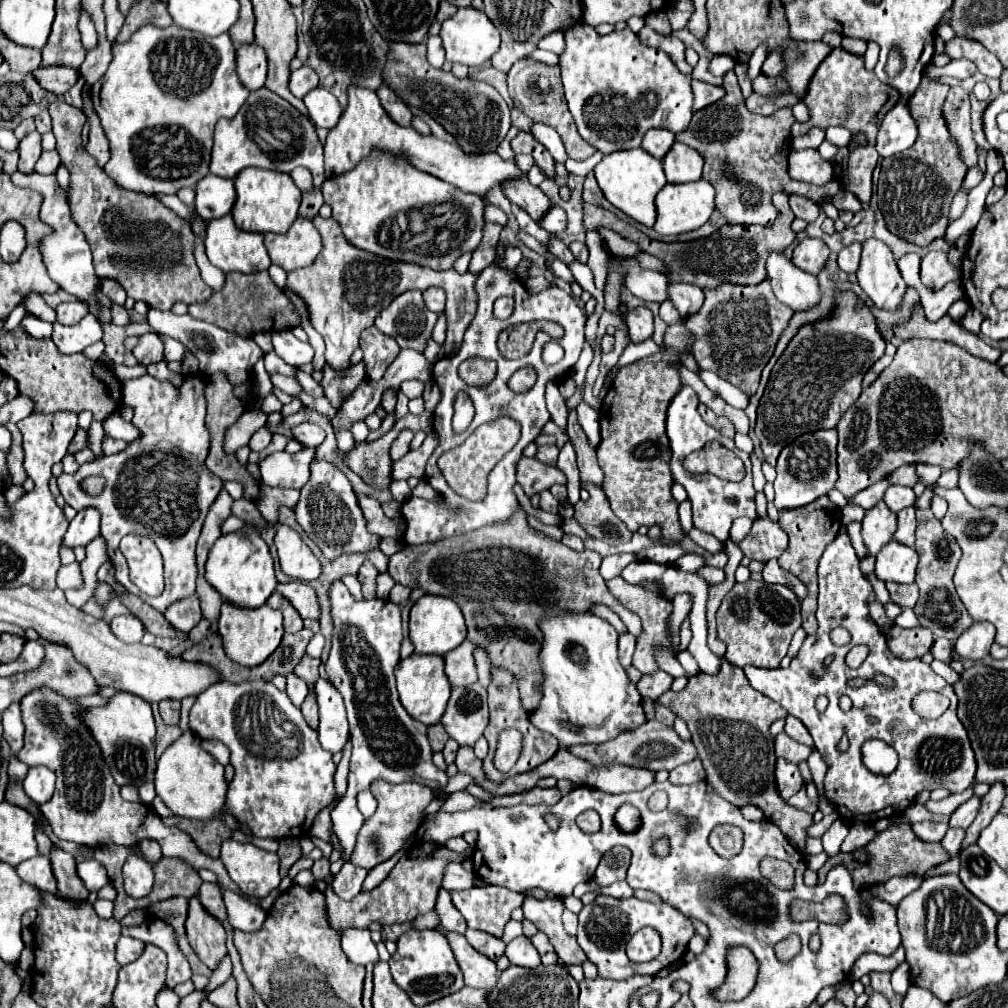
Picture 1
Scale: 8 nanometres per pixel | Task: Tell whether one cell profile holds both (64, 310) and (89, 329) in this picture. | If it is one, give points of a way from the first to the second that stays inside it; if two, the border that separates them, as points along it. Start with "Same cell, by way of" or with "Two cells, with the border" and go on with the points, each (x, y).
Two cells, with the border (56, 322), (63, 325), (76, 325), (90, 312)

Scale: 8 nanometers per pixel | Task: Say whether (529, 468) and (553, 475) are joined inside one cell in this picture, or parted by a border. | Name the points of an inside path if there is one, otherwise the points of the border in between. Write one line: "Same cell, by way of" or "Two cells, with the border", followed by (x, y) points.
Same cell, by way of (540, 475)

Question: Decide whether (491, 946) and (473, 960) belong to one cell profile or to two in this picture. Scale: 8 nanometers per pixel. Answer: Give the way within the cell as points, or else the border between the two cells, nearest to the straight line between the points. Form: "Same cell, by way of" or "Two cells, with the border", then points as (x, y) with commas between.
Two cells, with the border (465, 934), (467, 941), (477, 951), (479, 951), (479, 953), (482, 953), (483, 955), (490, 957), (493, 961), (496, 961)

